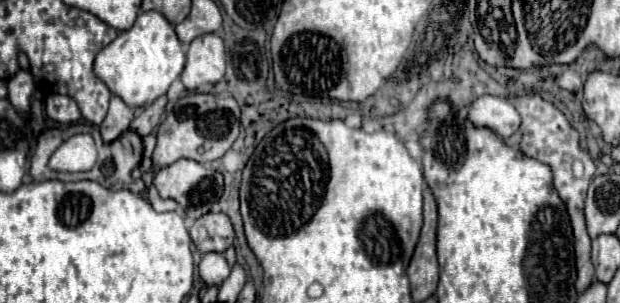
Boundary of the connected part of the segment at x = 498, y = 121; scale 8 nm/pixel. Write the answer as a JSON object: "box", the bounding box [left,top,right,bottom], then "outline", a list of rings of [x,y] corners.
{"box":[467,95,521,139],"outline":[[[493,95],[477,97],[469,105],[467,119],[475,127],[491,129],[501,139],[507,139],[515,131],[519,131],[519,123],[521,123],[517,109],[509,101],[505,101],[503,97],[493,97]]]}

